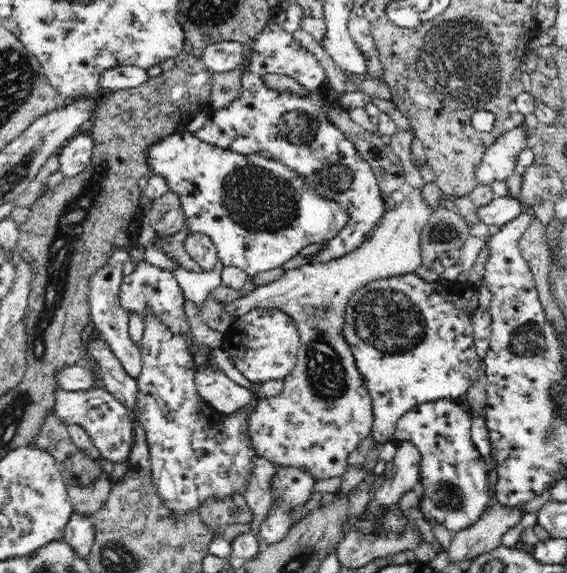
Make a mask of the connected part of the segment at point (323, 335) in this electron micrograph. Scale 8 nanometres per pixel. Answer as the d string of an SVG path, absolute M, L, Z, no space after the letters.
M413 190L400 205L383 213L370 234L357 248L331 260L309 262L299 268L286 270L279 280L270 282L267 286L254 287L254 291L246 297L227 304L226 309L234 317L237 312L245 314L257 308L279 309L293 319L299 331L300 347L296 365L293 372L284 378L283 394L258 397L255 410L251 413L249 429L260 459L277 469L295 468L307 472L313 482L341 479L350 470L348 456L361 441L372 435L376 416L373 398L346 337L347 305L356 292L372 285L372 282L416 274L422 265L420 236L422 228L427 224L430 209L431 207L425 207L422 202L420 192Z

